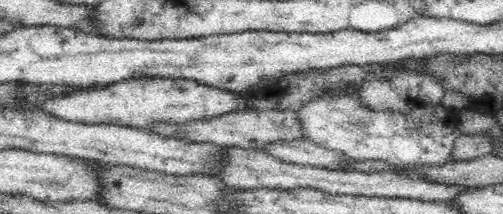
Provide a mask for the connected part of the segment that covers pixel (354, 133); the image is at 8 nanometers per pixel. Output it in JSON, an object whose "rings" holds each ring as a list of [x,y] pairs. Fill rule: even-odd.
{"rings":[[[358,92],[325,95],[315,98],[297,111],[303,139],[311,140],[349,159],[386,160],[391,164],[417,168],[451,161],[455,140],[462,133],[458,128],[458,112],[441,102],[411,108],[407,112],[373,110],[362,102]]]}

